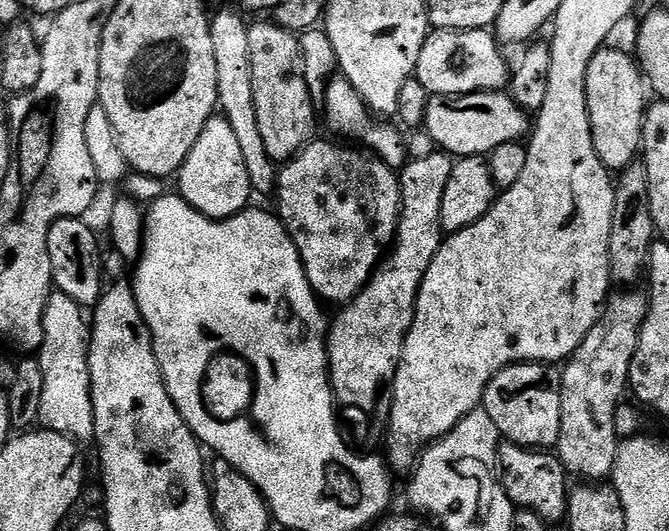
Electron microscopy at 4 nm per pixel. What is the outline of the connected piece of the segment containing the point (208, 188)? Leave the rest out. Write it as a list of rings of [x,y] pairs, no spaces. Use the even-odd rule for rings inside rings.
[[[213,115],[203,127],[198,142],[187,155],[186,162],[177,175],[179,195],[192,208],[212,220],[222,220],[243,211],[253,197],[252,183],[242,162],[242,150],[238,150],[234,130],[223,115]]]

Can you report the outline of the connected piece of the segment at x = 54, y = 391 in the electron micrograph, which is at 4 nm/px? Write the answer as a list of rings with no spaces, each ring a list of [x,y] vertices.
[[[53,291],[44,307],[44,337],[40,343],[38,359],[42,366],[42,410],[39,423],[49,432],[71,436],[77,442],[95,441],[96,423],[92,405],[92,383],[88,369],[88,341],[90,324],[86,319],[85,309],[80,308],[66,294]]]

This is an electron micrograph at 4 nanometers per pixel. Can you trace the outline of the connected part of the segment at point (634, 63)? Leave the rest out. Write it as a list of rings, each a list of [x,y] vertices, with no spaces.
[[[605,46],[594,54],[586,70],[586,102],[598,158],[609,173],[619,174],[637,163],[644,139],[644,92],[646,81],[637,57],[631,51]]]

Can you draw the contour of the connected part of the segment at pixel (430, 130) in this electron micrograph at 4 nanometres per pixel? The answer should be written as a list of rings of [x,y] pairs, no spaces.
[[[504,90],[462,93],[460,96],[429,95],[423,131],[427,132],[437,149],[453,157],[484,158],[506,142],[523,141],[530,132],[530,116]]]

